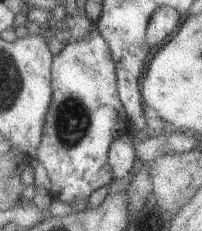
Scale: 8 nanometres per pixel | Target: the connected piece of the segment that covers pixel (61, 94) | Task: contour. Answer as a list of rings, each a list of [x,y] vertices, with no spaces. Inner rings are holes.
[[[97,21],[92,22],[93,30],[87,39],[76,41],[70,39],[58,55],[53,58],[54,98],[51,110],[48,111],[47,128],[43,143],[39,148],[37,159],[46,168],[51,182],[50,194],[61,201],[74,203],[87,201],[92,192],[102,186],[108,187],[114,180],[110,154],[112,144],[124,134],[129,133],[132,122],[127,108],[119,93],[118,65],[109,42],[97,28]]]

